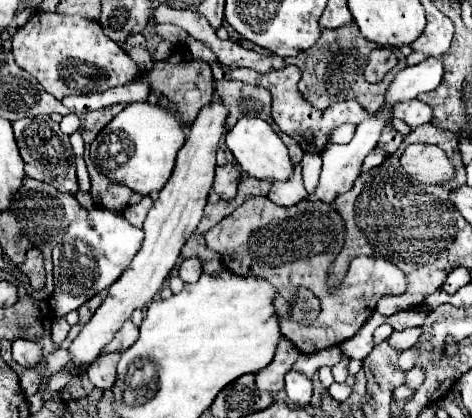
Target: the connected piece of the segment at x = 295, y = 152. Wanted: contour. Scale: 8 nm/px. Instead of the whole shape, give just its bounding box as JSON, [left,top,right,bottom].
[279,132,303,162]

